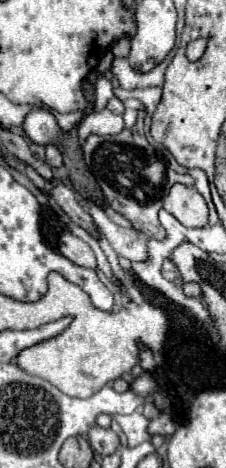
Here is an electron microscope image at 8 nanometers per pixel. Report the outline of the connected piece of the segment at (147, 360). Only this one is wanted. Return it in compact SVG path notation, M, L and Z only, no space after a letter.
M148 348L141 350L139 364L144 371L154 372L157 369L152 351Z

